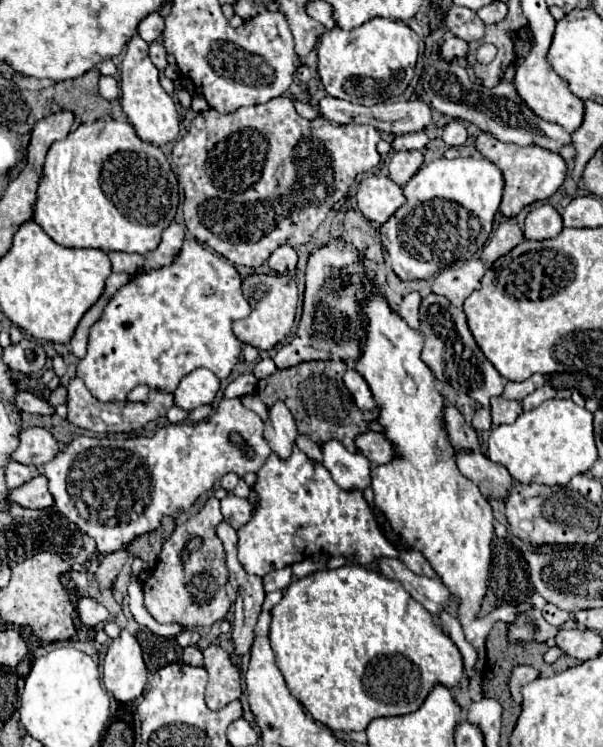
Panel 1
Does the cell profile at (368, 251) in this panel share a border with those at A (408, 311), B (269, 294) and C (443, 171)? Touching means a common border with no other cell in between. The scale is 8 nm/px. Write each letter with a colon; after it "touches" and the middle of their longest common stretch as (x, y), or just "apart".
A: apart
B: apart
C: touches (381, 242)

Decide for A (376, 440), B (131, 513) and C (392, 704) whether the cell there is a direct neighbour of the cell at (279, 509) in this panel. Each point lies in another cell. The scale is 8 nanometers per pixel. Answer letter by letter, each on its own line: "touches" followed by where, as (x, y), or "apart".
A: apart
B: touches (263, 462)
C: touches (363, 566)

